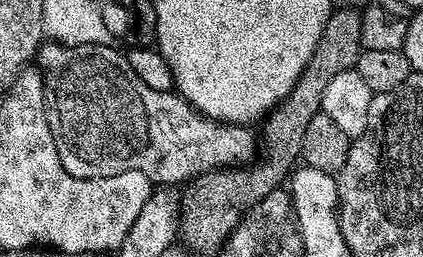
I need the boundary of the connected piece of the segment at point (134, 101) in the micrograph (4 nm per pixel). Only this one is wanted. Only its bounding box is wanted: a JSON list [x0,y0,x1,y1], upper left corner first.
[37,42,256,186]

